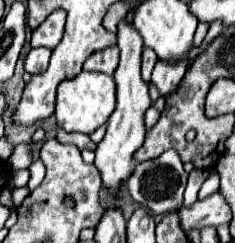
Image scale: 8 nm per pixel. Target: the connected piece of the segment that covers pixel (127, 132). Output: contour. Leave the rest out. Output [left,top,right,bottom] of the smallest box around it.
[95,23,152,191]

